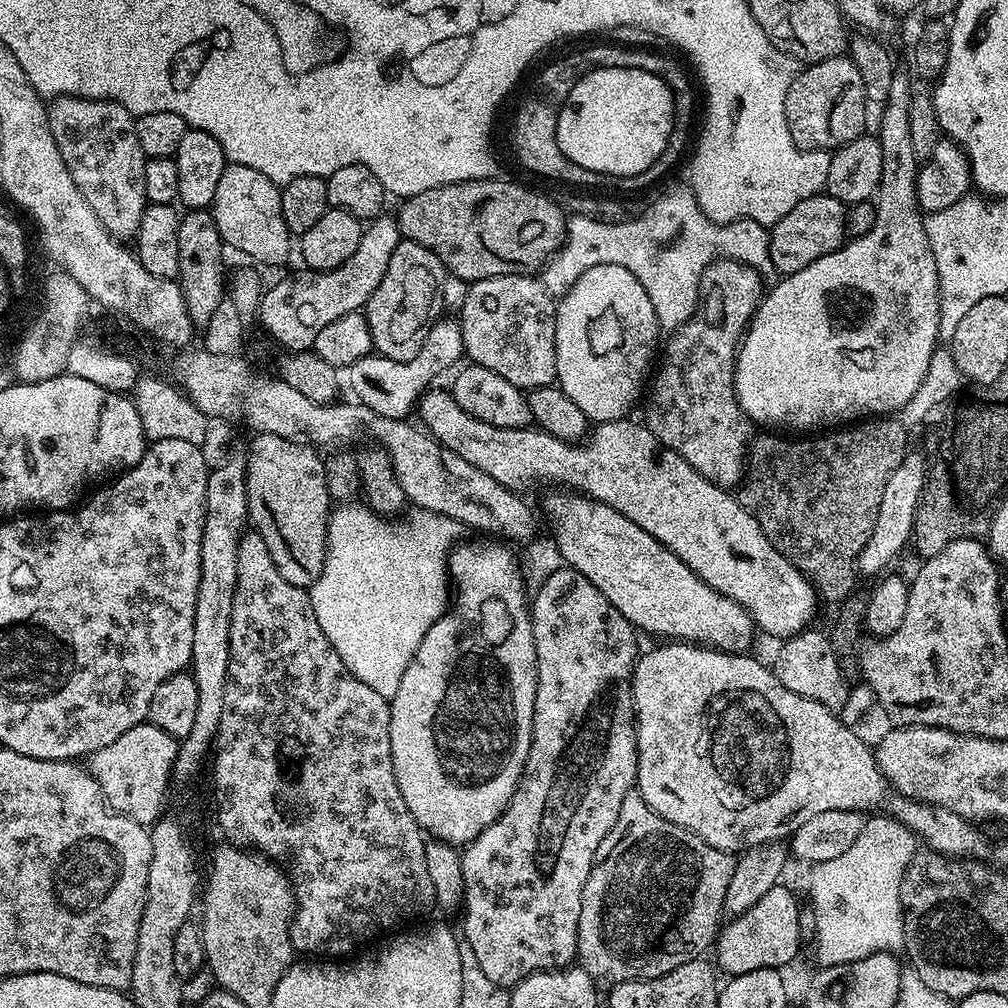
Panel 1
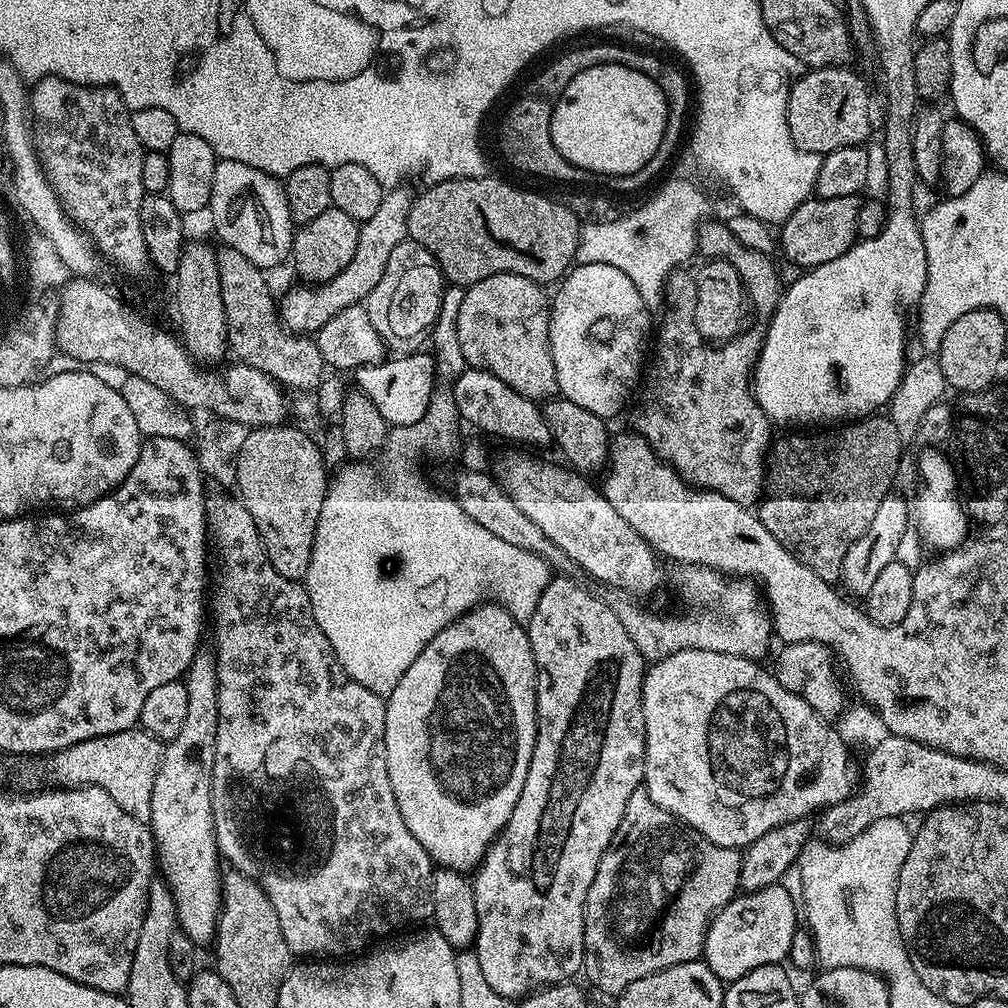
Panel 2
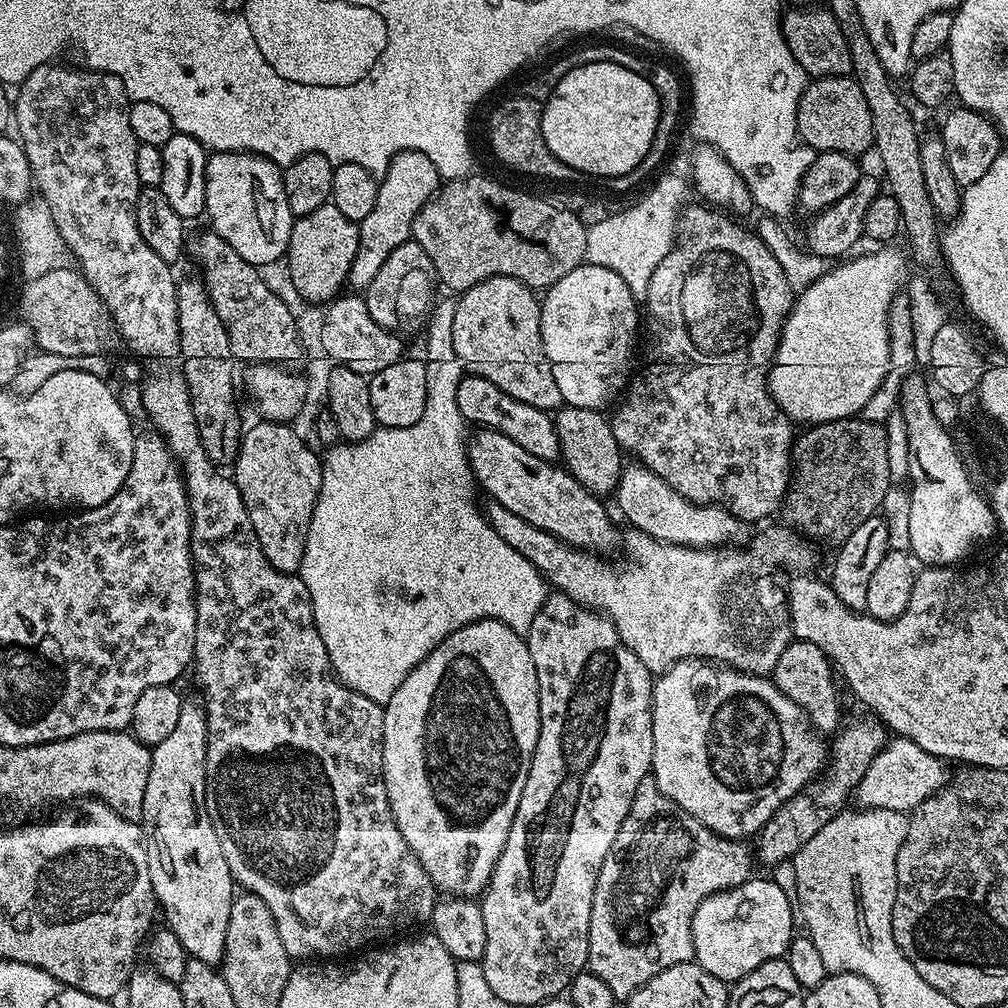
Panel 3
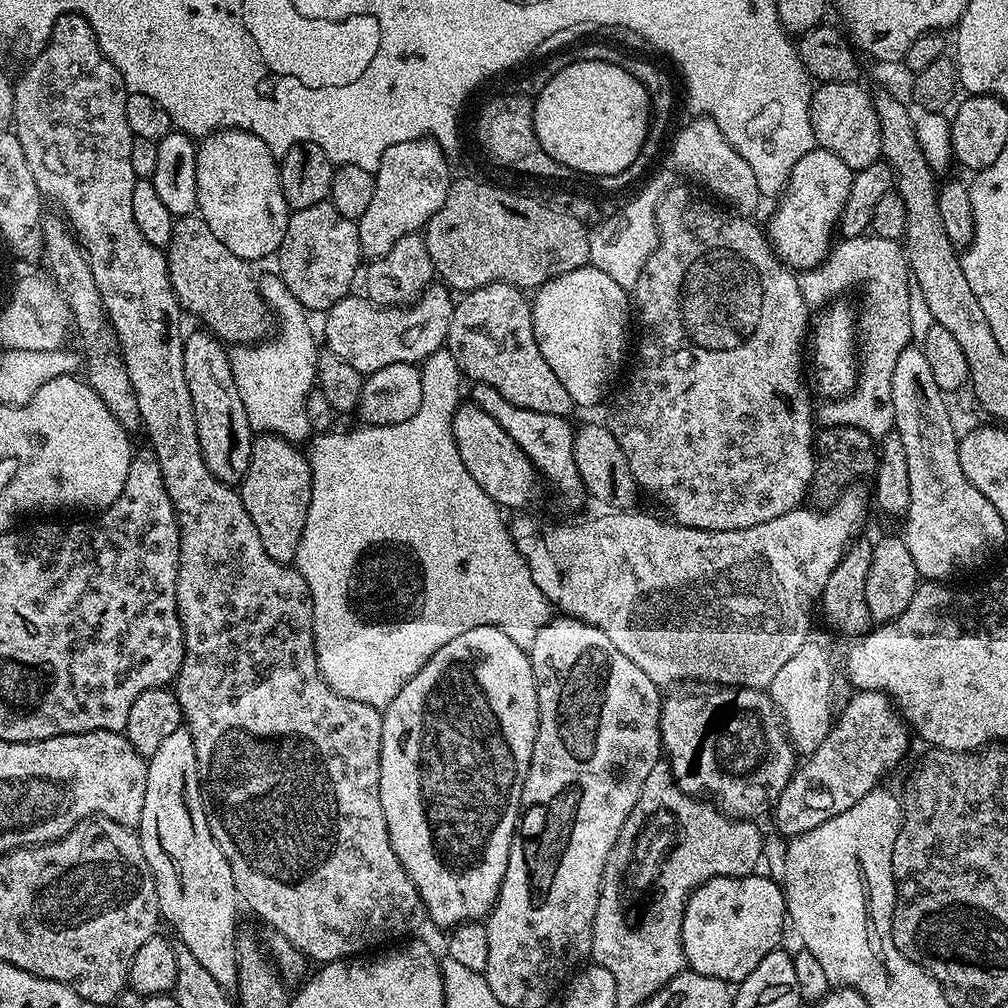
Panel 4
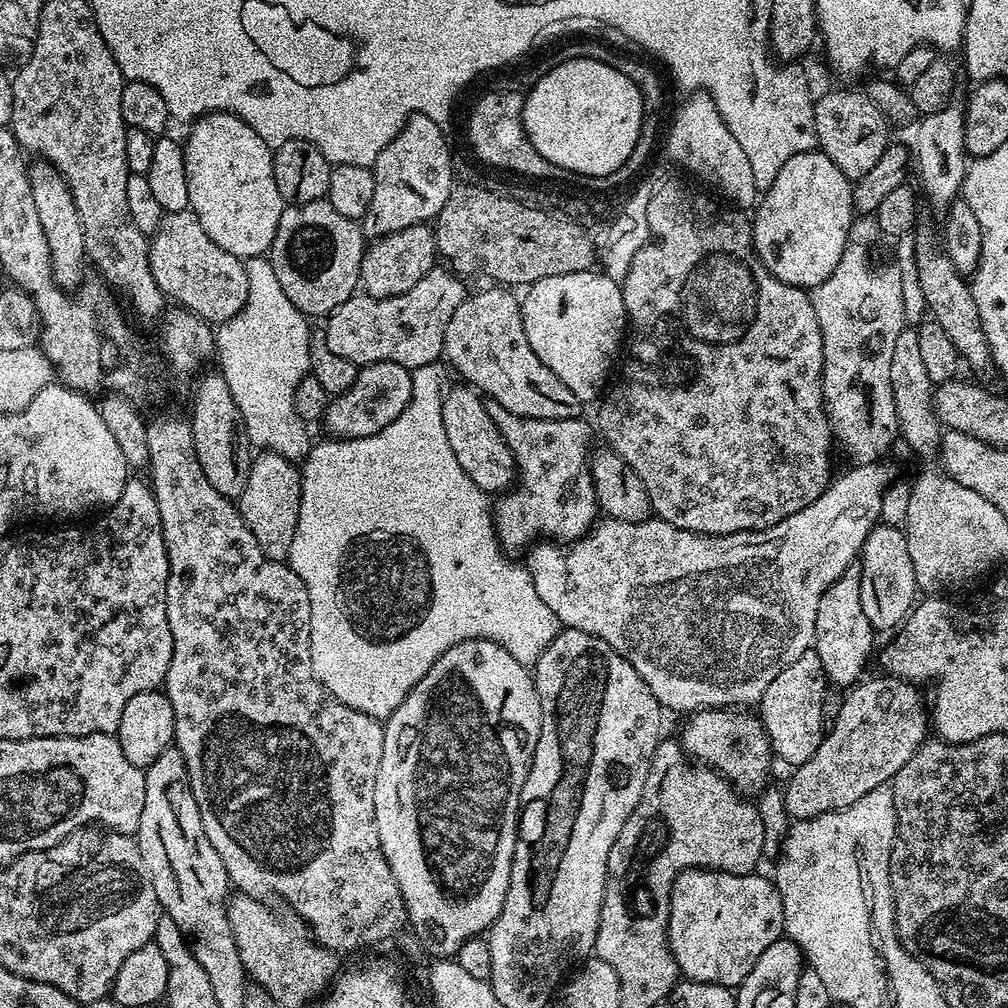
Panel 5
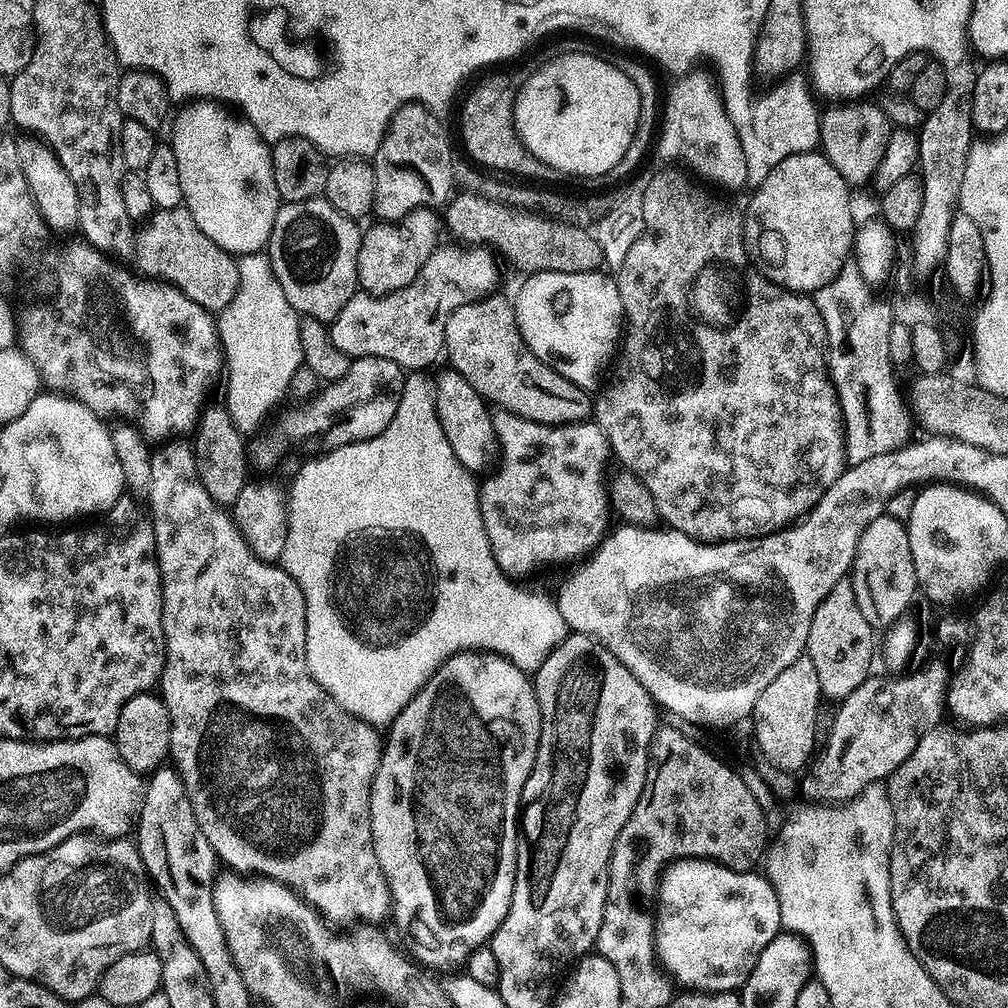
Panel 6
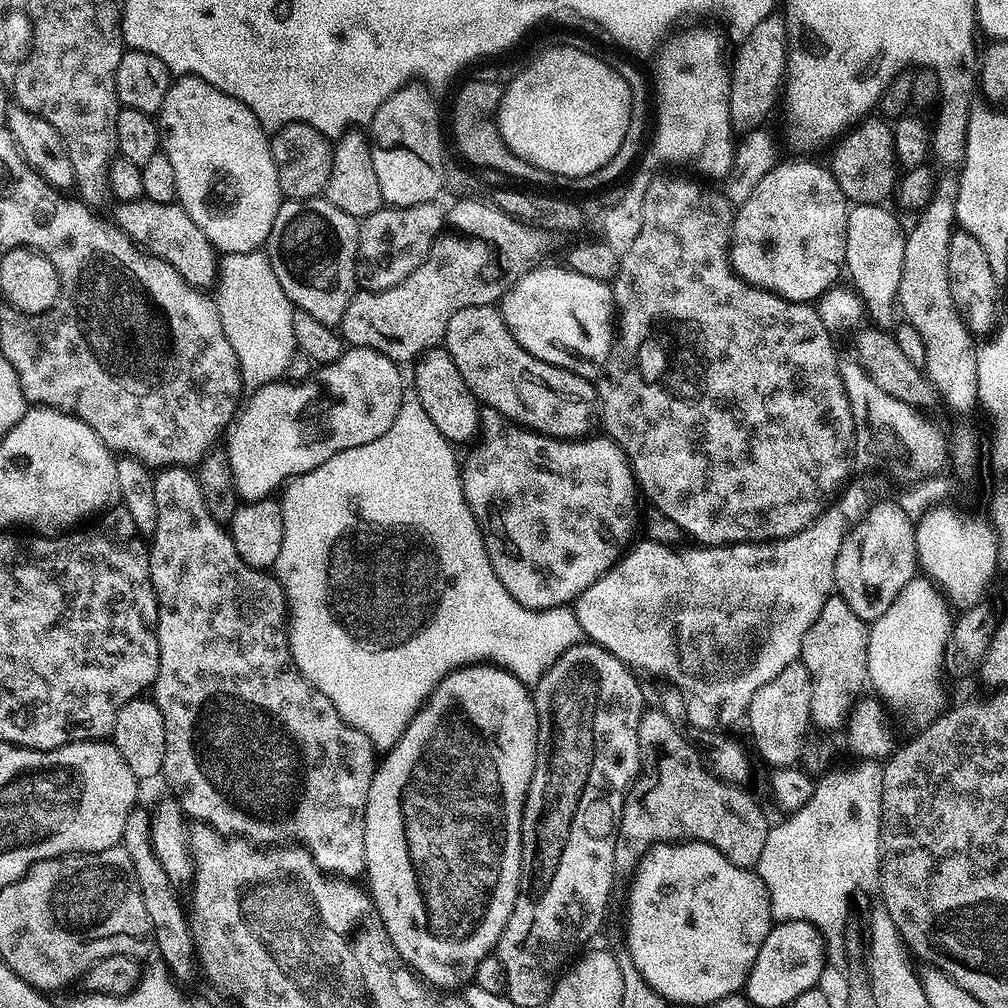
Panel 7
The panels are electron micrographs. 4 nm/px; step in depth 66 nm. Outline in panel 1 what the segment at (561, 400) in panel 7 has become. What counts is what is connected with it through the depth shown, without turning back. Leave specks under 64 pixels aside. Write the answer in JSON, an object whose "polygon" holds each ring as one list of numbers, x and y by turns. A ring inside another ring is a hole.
{"polygon":[[508,273,469,283,466,302,458,309,464,356,471,363,486,366,486,370,494,370,494,374,502,374,506,382,522,390,555,385,556,305,557,301,535,275]]}

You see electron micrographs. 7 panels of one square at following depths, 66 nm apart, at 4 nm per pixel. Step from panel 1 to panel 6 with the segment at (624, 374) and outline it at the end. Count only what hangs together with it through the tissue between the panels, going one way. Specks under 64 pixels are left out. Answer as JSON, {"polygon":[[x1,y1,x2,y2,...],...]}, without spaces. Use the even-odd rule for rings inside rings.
{"polygon":[[600,270,588,273,533,272,525,279,528,281,521,286,520,293,514,296,516,325,526,346,542,362,574,382,574,386,585,390,601,387,602,377,617,355,625,323,615,279,603,274]]}

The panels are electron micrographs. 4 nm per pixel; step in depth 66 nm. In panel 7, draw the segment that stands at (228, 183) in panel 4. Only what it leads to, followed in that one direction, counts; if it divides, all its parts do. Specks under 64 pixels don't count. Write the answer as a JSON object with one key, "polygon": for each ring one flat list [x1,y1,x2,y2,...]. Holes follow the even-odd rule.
{"polygon":[[193,76,173,79,166,94,166,102,158,113,162,129,162,150,174,165,176,199,194,218,198,230,221,253,254,252,268,243,268,235,274,226,274,214,282,203,278,186,278,170,274,166,274,154,269,133,254,118,254,114,238,98,222,94,214,86]]}

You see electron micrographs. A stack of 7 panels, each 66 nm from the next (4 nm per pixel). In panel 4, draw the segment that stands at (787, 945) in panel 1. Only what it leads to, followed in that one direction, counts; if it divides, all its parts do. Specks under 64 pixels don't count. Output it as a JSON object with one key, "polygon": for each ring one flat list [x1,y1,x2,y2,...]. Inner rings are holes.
{"polygon":[[753,874,751,876,715,876,710,878,702,886,698,886,688,895,688,904,684,907,684,917,682,918,682,946,684,947,684,959,687,967,691,971,698,974,706,974,710,978,718,978,719,980,727,980,729,982,739,982,745,980,747,976,754,970,754,966,758,966,758,962,762,962,762,958,766,958,766,954,777,951,781,947,780,939,784,936,784,924,786,928,786,905,784,903,784,889,779,883,776,884,772,880,767,880,761,874]]}

